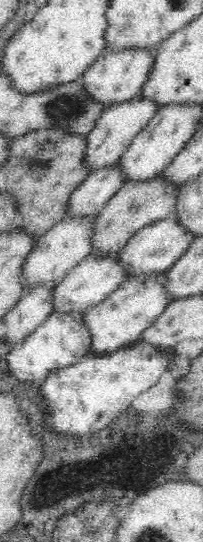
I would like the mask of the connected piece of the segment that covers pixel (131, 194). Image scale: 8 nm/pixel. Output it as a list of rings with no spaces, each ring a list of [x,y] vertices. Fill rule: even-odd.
[[[158,177],[145,183],[124,184],[91,221],[90,254],[93,257],[115,257],[139,229],[160,218],[171,217],[178,193],[180,189],[170,188]]]

